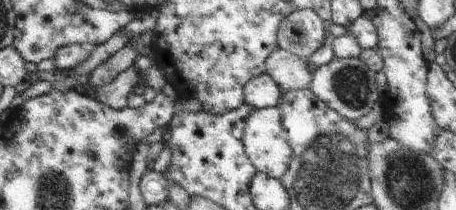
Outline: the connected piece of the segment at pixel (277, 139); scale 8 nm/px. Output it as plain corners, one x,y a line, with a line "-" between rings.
274,107
274,109
254,109
254,113
248,117
246,123
246,135
244,135
244,145
248,149
248,157
252,159
252,163
258,167
260,173
266,173
274,179
284,179
284,175
288,175
290,167
292,167
292,159
294,159
294,147
290,143
286,143
280,133
282,133
282,109

